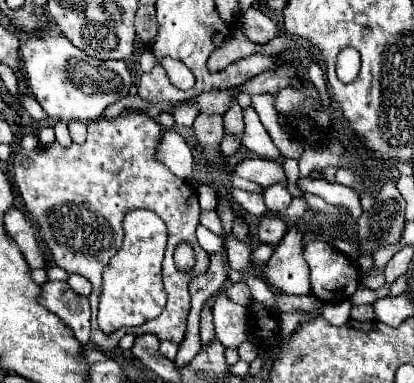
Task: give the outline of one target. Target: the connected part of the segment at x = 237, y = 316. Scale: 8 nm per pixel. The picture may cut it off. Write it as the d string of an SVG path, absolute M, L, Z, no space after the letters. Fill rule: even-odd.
M224 293L218 295L214 307L214 327L216 337L226 349L236 349L248 337L248 317L242 305L232 303Z

